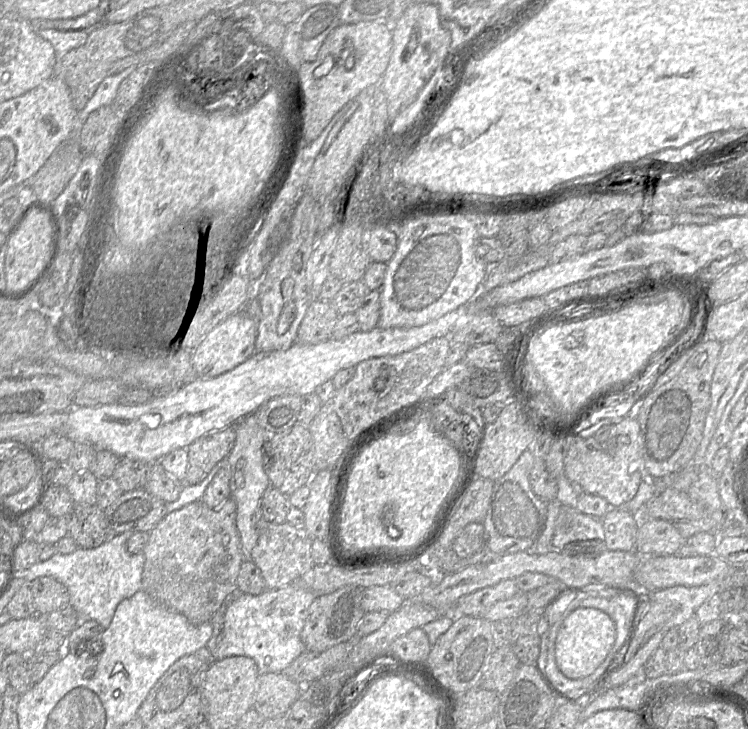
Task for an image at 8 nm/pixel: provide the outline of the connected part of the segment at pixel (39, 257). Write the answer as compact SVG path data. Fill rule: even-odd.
M36 208L29 212L10 238L5 257L5 279L8 291L19 291L28 286L41 272L51 252L51 220L47 211Z

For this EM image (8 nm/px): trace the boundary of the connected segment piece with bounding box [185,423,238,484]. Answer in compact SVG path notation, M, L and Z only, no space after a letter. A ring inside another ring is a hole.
M238 423L211 431L188 446L188 467L185 483L197 484L231 452L238 432Z

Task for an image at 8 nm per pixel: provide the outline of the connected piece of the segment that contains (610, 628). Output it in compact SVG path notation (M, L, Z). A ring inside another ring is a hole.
M581 607L571 612L562 622L555 641L555 661L568 679L582 679L591 675L606 659L616 638L616 627L605 612Z

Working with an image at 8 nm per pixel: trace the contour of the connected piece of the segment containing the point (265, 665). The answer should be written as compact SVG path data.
M302 583L266 589L259 595L239 593L229 605L222 638L216 647L216 660L231 656L252 658L259 674L281 673L306 647L301 640L307 610L317 595Z

